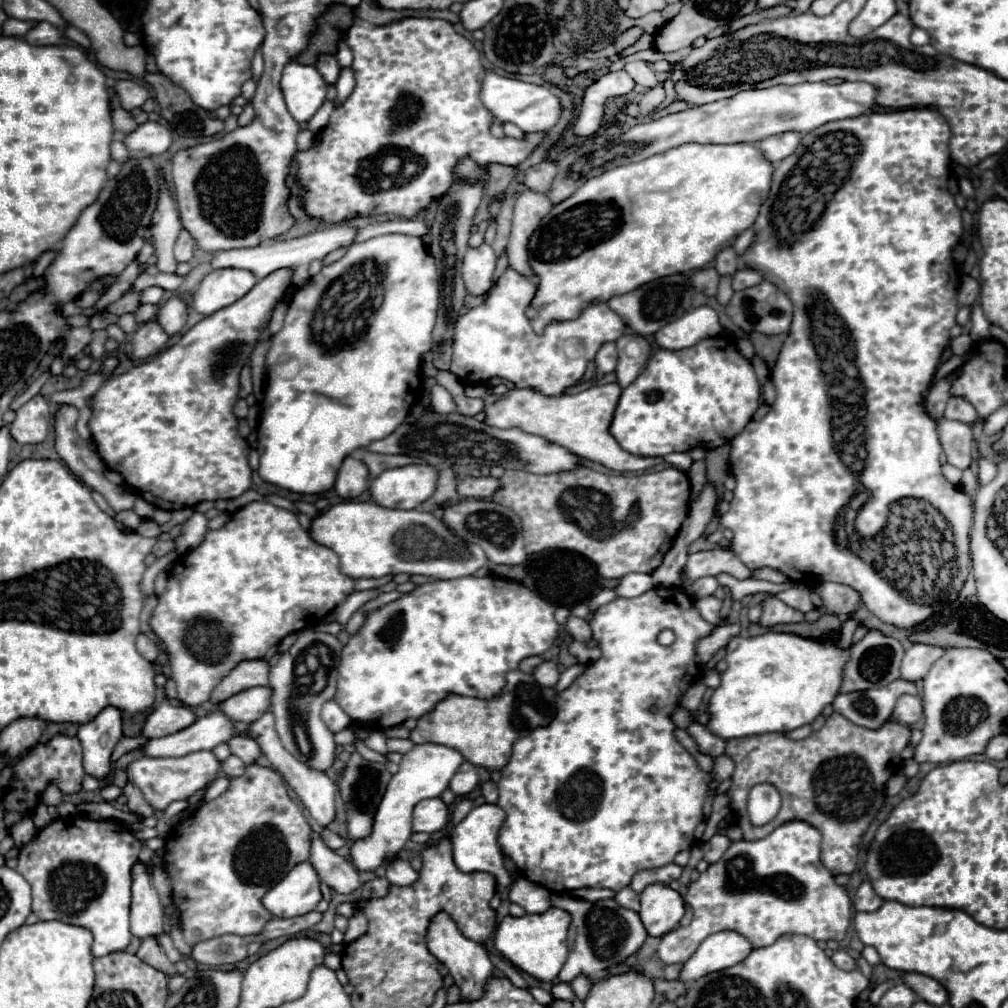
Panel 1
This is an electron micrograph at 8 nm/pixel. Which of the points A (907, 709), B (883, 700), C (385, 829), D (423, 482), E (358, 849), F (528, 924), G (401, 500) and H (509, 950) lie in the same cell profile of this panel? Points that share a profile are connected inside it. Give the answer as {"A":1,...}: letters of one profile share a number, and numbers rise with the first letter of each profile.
{"A":1,"B":2,"C":3,"D":4,"E":3,"F":5,"G":4,"H":5}

